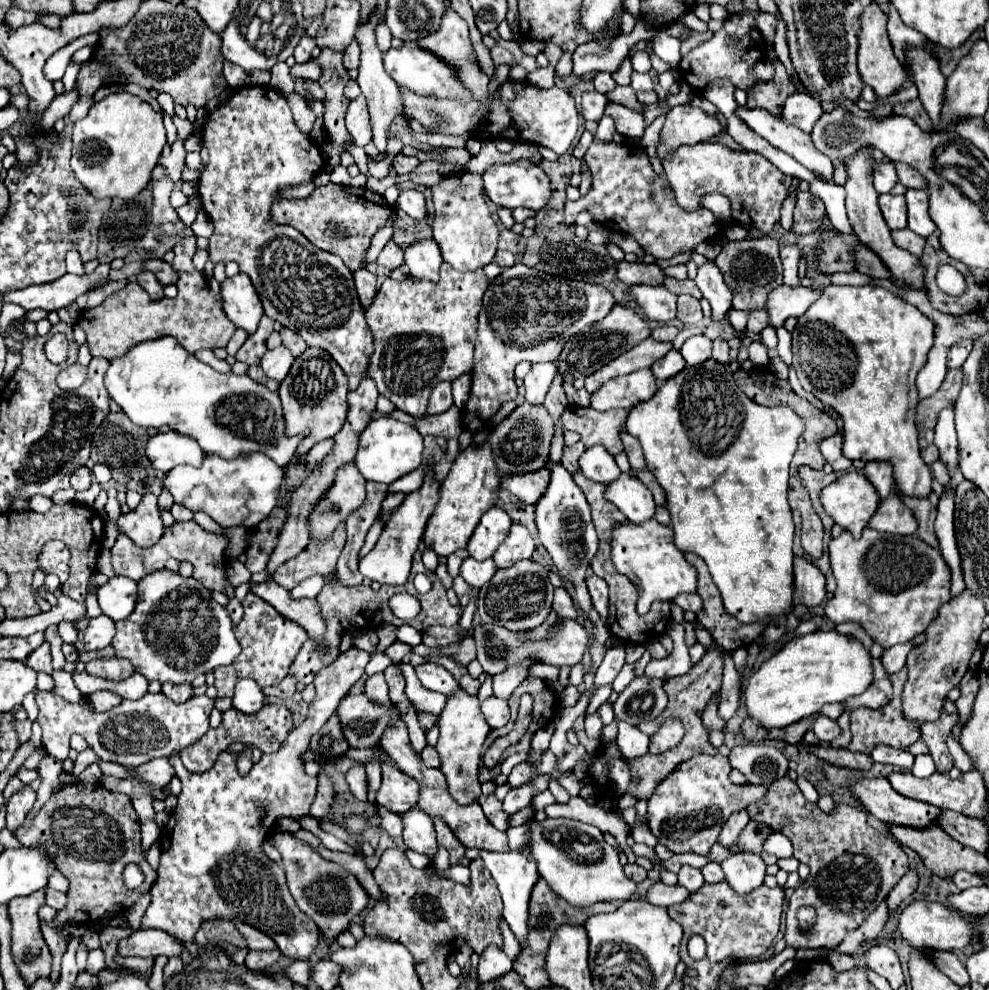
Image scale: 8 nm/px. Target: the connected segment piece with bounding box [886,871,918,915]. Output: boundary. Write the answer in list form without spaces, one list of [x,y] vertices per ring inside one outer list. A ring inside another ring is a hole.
[[[910,871],[904,879],[900,879],[900,883],[890,891],[890,895],[888,895],[888,899],[886,899],[886,903],[888,903],[888,913],[890,913],[890,915],[900,907],[900,903],[902,903],[904,899],[908,899],[908,897],[916,891],[916,885],[918,885],[918,875],[916,875],[914,871]]]

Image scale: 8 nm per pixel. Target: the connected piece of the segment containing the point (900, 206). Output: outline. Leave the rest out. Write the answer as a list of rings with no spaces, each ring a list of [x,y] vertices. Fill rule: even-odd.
[[[880,195],[880,209],[890,229],[906,227],[906,199],[902,195]]]

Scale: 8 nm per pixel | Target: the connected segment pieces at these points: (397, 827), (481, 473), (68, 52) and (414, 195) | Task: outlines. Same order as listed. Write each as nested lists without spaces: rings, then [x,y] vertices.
[[[376,803],[376,807],[378,807],[378,815],[382,817],[382,827],[384,827],[392,837],[402,835],[402,821],[400,821],[400,817],[394,815],[392,811],[388,811],[384,805],[378,805],[378,803]]]
[[[524,401],[486,437],[486,441],[470,445],[466,451],[462,451],[442,483],[440,501],[426,523],[424,545],[444,557],[452,555],[458,549],[464,549],[482,513],[494,507],[498,501],[498,489],[504,477],[502,471],[512,471],[512,475],[516,475],[534,473],[546,467],[552,437],[554,419],[546,411],[546,407]]]
[[[90,33],[90,35],[84,35],[84,37],[78,37],[76,41],[68,43],[66,47],[62,47],[62,51],[56,51],[44,65],[44,75],[54,83],[54,81],[60,81],[64,77],[64,71],[70,63],[70,57],[74,55],[74,51],[78,51],[80,47],[86,47],[86,45],[94,45],[98,43],[98,35]]]
[[[402,191],[398,197],[398,207],[416,221],[426,217],[426,199],[420,191]]]

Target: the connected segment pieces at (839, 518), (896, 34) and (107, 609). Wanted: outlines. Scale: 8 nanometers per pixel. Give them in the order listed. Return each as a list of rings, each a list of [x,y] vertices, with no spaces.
[[[848,471],[822,489],[822,505],[834,523],[858,539],[876,513],[880,495],[862,471]]]
[[[890,5],[890,13],[888,13],[888,37],[892,41],[896,57],[902,63],[904,63],[906,47],[926,47],[924,37],[916,29],[910,29],[908,25],[904,25],[904,21],[900,19],[898,11],[892,5]]]
[[[112,577],[106,585],[98,589],[98,603],[104,615],[108,615],[114,621],[126,619],[136,605],[138,599],[138,589],[136,581],[130,577]]]

